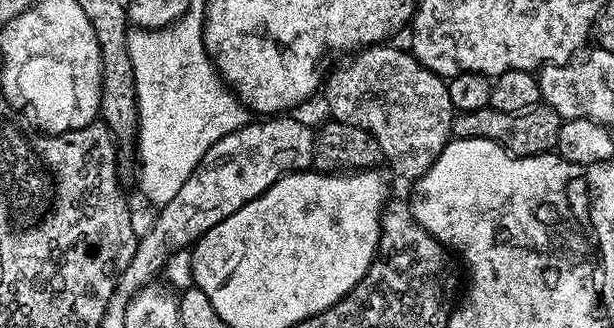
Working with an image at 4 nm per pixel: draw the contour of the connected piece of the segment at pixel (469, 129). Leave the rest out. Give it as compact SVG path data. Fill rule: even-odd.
M541 102L519 112L505 112L489 107L457 113L452 122L450 135L460 140L464 138L491 140L512 156L538 156L542 152L554 152L557 149L562 122L563 118L560 114L556 114L556 110Z

